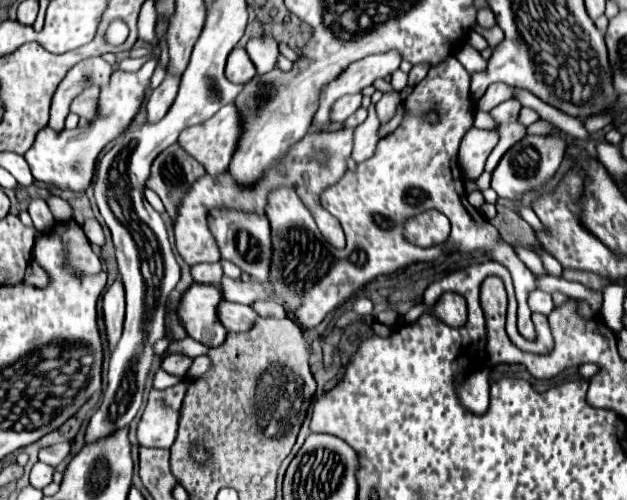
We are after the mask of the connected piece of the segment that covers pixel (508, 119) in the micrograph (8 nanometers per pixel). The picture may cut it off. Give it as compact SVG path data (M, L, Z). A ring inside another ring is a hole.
M510 98L502 104L498 104L490 116L498 122L498 128L496 132L500 134L500 142L496 144L496 148L492 150L492 154L488 156L488 162L486 162L486 172L492 172L496 168L496 164L500 162L500 158L518 142L524 138L524 132L526 128L518 122L518 112L520 112L520 102L516 98Z

